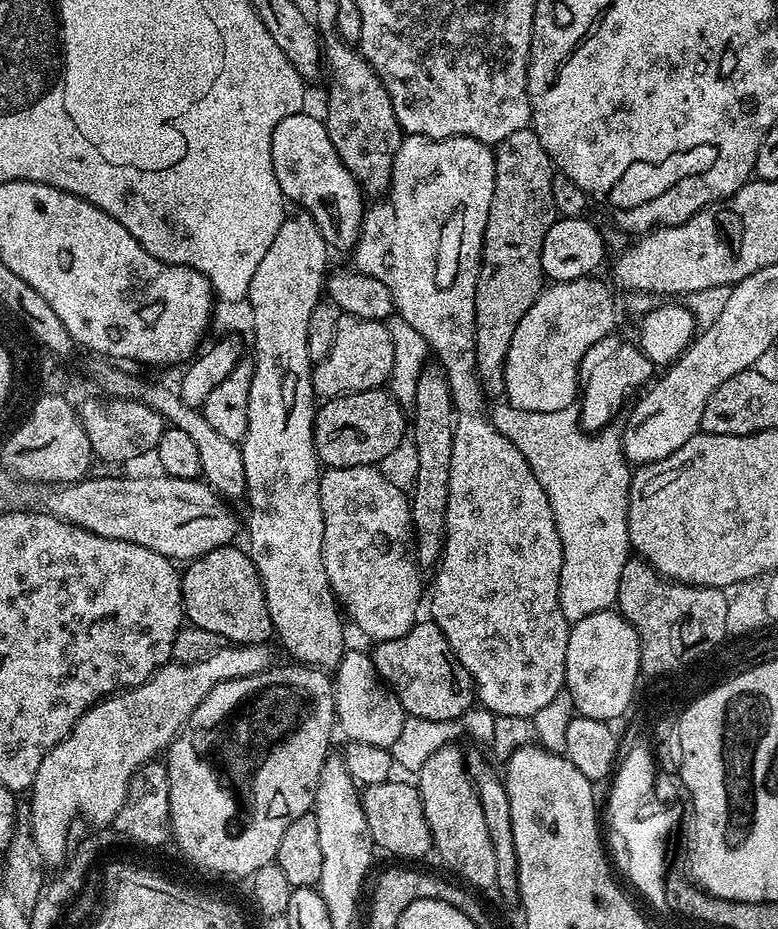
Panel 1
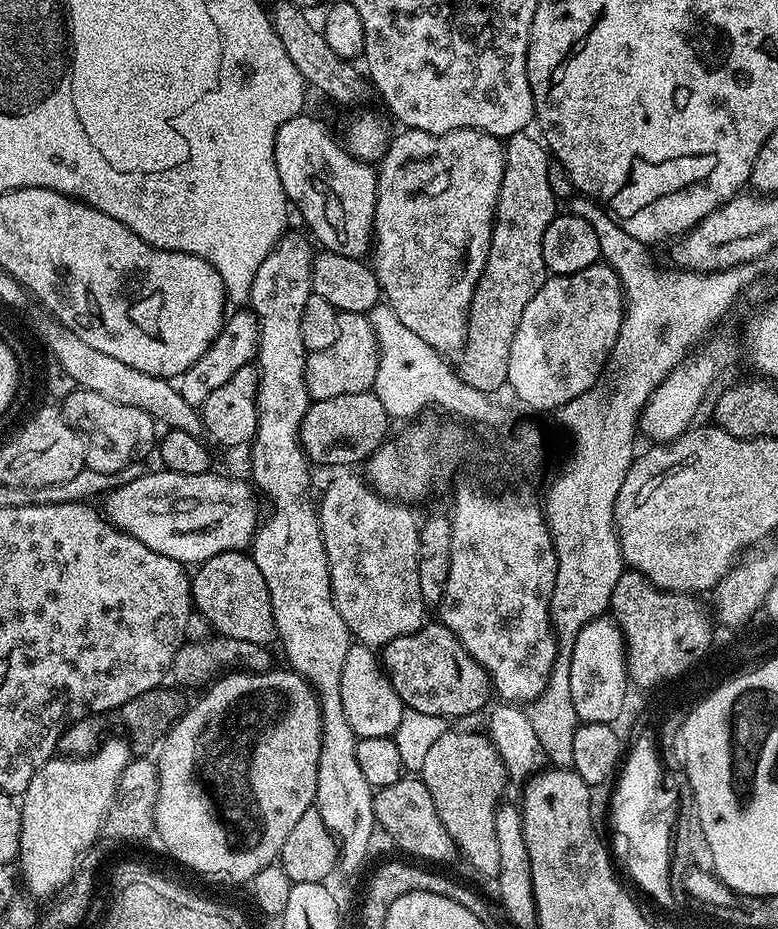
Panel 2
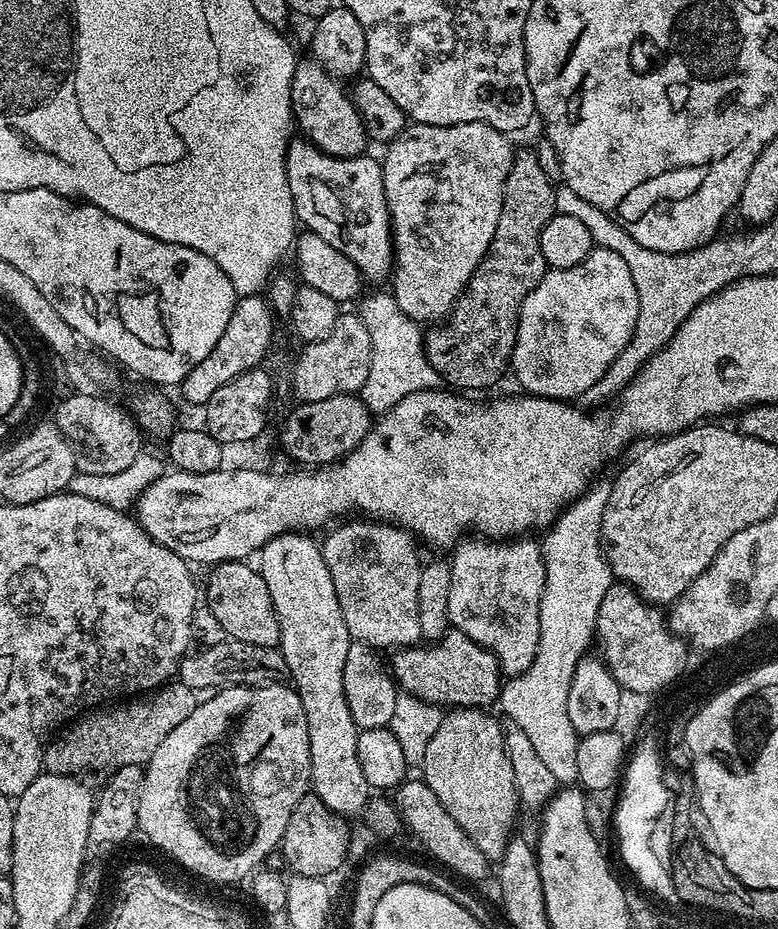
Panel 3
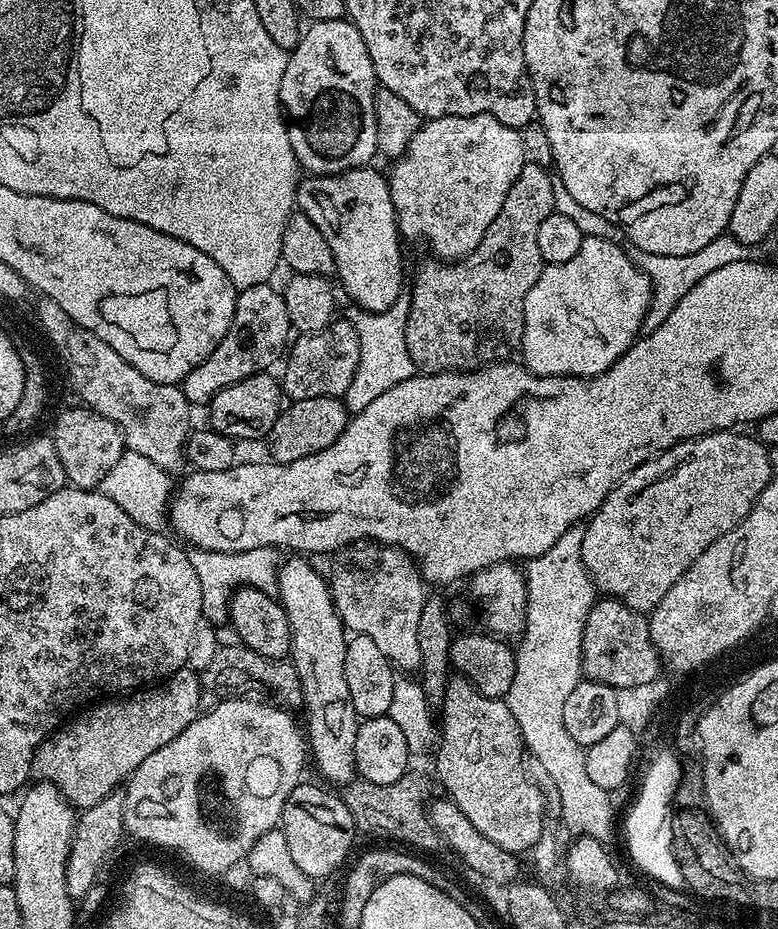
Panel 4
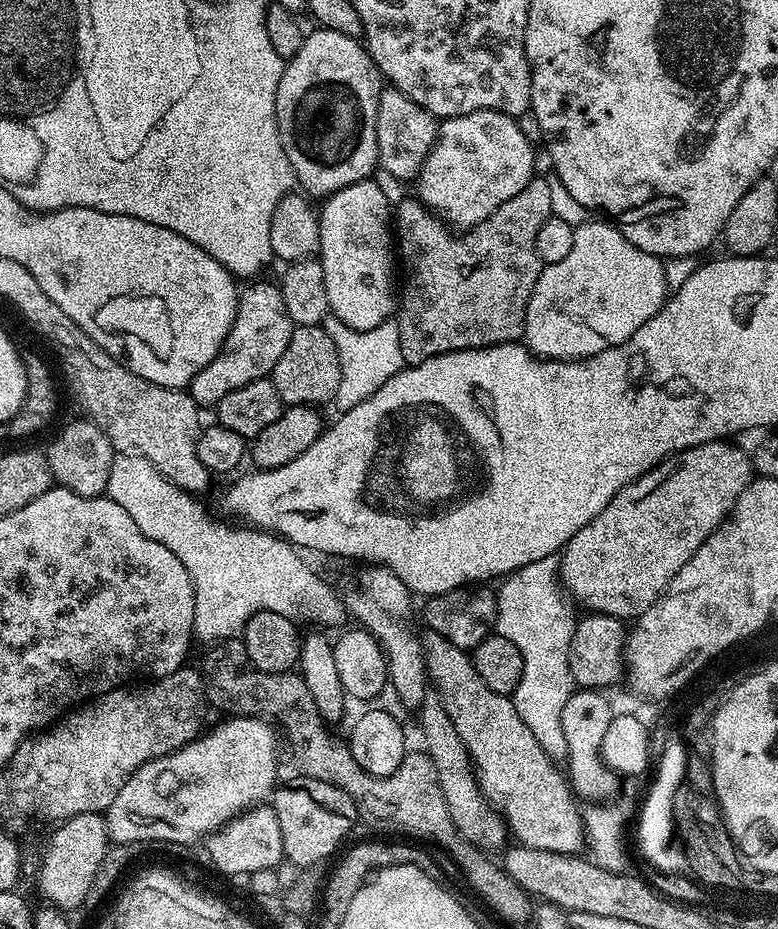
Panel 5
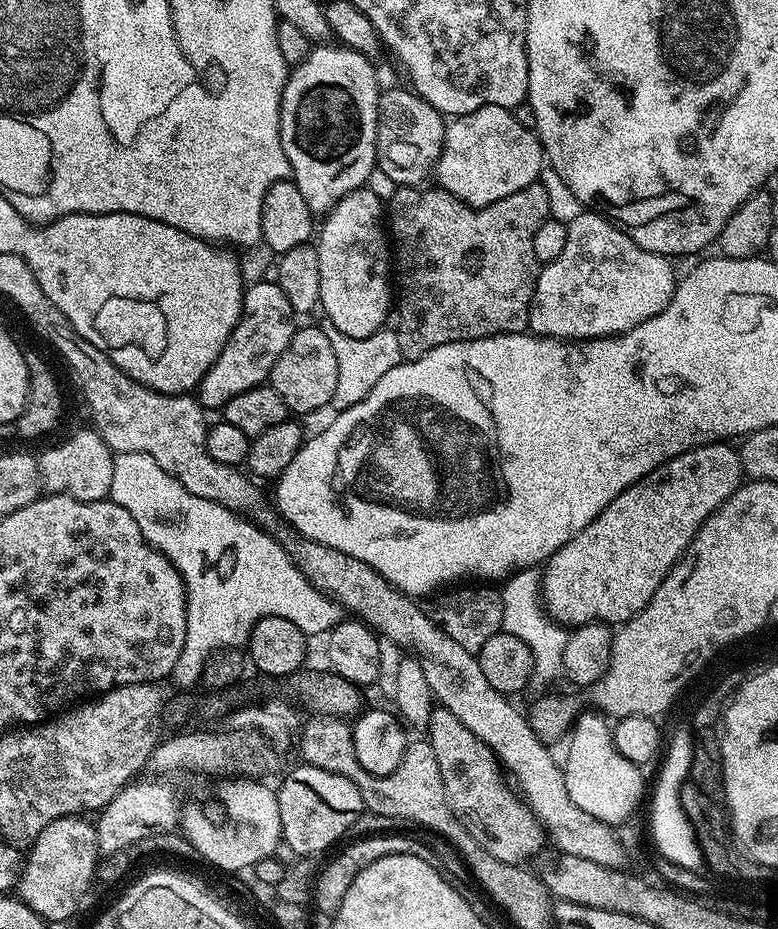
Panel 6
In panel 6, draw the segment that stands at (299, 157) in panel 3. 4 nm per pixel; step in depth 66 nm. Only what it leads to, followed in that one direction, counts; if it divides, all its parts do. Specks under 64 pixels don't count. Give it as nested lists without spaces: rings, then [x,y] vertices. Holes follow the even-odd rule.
[[[363,187],[346,195],[327,213],[327,220],[322,228],[320,242],[316,247],[319,254],[320,270],[320,300],[321,310],[326,313],[325,317],[334,322],[334,326],[346,334],[347,337],[364,338],[374,334],[387,323],[390,310],[390,298],[393,299],[393,287],[390,288],[392,279],[392,262],[390,244],[384,229],[384,204],[377,194],[369,187]]]

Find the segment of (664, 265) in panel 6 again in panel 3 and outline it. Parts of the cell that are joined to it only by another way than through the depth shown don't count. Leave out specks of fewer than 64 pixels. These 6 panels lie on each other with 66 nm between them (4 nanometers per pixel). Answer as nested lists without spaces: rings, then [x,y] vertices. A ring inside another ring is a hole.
[[[593,247],[590,254],[586,254],[586,258],[582,258],[582,262],[578,262],[578,266],[570,266],[569,268],[549,268],[545,272],[542,282],[538,282],[538,286],[534,286],[534,290],[530,290],[530,294],[526,294],[526,302],[522,302],[522,310],[520,311],[520,321],[518,322],[518,334],[516,335],[516,345],[512,351],[510,361],[511,371],[516,371],[516,380],[521,384],[523,391],[529,396],[545,396],[547,400],[562,400],[565,402],[575,401],[575,396],[583,397],[590,390],[590,386],[598,383],[604,372],[612,365],[614,358],[628,345],[630,338],[634,332],[634,326],[638,316],[638,292],[634,286],[634,280],[630,278],[629,267],[622,262],[622,258],[618,258],[618,254],[614,254],[612,250],[605,248]]]

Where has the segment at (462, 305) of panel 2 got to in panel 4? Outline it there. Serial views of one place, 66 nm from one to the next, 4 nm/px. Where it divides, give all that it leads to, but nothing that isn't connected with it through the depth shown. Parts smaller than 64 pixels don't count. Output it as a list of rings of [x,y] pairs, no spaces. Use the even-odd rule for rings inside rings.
[[[478,114],[425,119],[387,177],[400,236],[405,241],[425,240],[432,247],[431,255],[441,261],[464,259],[482,242],[490,222],[498,218],[498,210],[502,210],[502,202],[506,202],[510,186],[514,186],[525,163],[519,131],[498,122],[498,118]]]

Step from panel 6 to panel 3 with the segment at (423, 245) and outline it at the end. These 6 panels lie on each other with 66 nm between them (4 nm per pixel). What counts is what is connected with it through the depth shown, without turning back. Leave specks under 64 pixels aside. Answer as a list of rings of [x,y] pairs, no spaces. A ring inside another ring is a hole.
[[[528,150],[521,156],[519,153],[512,161],[512,175],[504,185],[502,214],[488,253],[442,326],[433,327],[433,332],[423,337],[424,357],[445,385],[456,390],[488,388],[499,382],[504,371],[509,371],[522,302],[526,302],[526,294],[542,282],[549,269],[542,258],[540,235],[554,215],[557,215],[556,188],[550,178],[542,174],[535,151]]]

